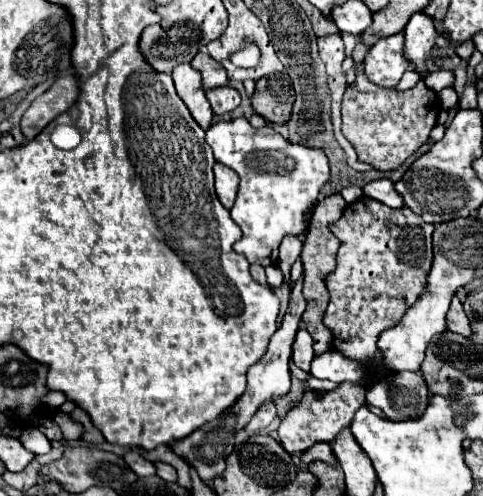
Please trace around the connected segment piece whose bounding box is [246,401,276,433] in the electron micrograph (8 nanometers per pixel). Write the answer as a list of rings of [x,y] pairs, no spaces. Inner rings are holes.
[[[272,401],[272,403],[264,403],[260,409],[258,409],[258,413],[254,415],[254,419],[246,425],[246,429],[248,431],[262,431],[262,429],[266,429],[270,423],[272,423],[272,419],[276,417],[276,403]]]

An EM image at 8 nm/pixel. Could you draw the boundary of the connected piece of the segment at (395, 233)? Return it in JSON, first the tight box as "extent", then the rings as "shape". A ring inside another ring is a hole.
{"extent":[324,197,434,385],"shape":[[[362,197],[348,205],[342,217],[330,225],[330,231],[340,239],[340,249],[336,255],[336,271],[326,277],[326,287],[330,291],[330,303],[324,315],[324,325],[332,333],[332,351],[340,351],[344,357],[356,361],[364,371],[364,385],[390,383],[394,371],[382,367],[382,353],[378,349],[378,337],[382,331],[396,327],[406,311],[422,297],[428,285],[428,273],[432,267],[432,231],[434,225],[426,223],[412,209],[392,209],[370,197]]]}

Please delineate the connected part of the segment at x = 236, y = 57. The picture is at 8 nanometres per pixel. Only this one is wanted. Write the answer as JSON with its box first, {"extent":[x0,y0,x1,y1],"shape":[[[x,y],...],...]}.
{"extent":[230,41,260,68],"shape":[[[250,41],[250,43],[246,43],[246,47],[236,53],[232,53],[230,55],[230,61],[234,63],[234,65],[238,65],[238,67],[242,68],[251,68],[257,65],[260,60],[260,51],[256,45]]]}

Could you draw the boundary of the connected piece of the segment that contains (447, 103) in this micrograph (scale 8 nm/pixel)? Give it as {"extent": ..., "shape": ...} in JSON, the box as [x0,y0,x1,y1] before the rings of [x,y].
{"extent":[439,88,459,110],"shape":[[[445,88],[439,94],[440,106],[445,110],[452,110],[459,105],[459,97],[454,88]]]}

